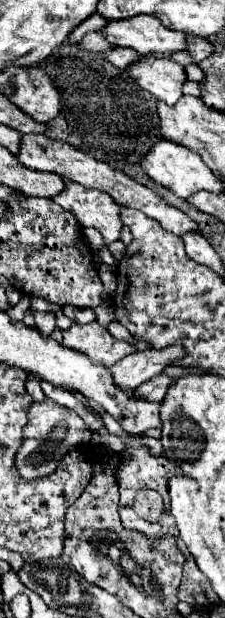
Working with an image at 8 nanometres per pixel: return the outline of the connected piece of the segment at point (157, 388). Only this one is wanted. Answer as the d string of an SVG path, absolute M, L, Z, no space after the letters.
M158 375L158 377L150 379L148 383L136 387L136 391L138 391L138 395L142 395L144 399L148 399L152 403L162 403L162 399L166 397L166 391L168 391L168 387L172 383L174 383L174 377L170 377L170 375Z

